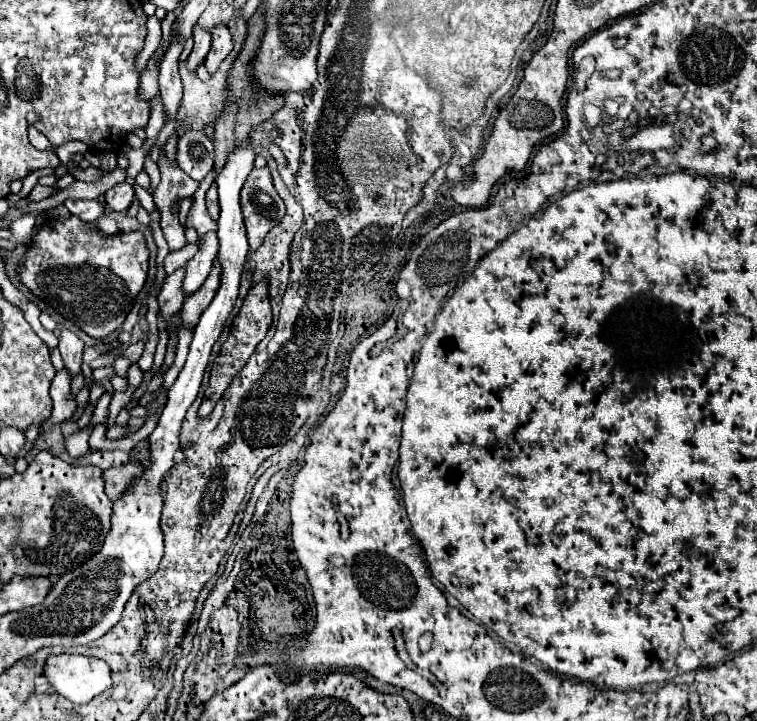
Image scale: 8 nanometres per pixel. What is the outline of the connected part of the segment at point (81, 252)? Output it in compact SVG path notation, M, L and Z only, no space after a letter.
M78 217L68 219L51 219L40 229L34 231L32 245L26 257L20 263L20 281L38 297L48 301L54 309L62 313L64 319L78 325L84 333L94 339L102 339L118 329L132 309L132 301L136 299L138 291L142 289L146 275L148 275L148 247L144 243L142 233L122 233L116 237L100 235L88 223L82 223Z

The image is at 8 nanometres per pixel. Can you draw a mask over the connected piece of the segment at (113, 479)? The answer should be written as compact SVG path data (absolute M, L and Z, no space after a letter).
M130 459L122 467L106 469L102 479L106 483L106 495L110 497L110 501L116 501L122 495L122 491L134 481L134 477L140 473L142 473L142 465L136 459Z

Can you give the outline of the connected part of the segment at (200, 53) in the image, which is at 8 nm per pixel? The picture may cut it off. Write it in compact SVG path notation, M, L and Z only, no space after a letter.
M196 23L196 25L194 25L192 39L194 39L194 49L192 49L190 57L188 57L188 69L190 69L190 71L196 71L198 63L204 61L204 57L206 57L208 51L210 51L210 33L204 31L204 29Z

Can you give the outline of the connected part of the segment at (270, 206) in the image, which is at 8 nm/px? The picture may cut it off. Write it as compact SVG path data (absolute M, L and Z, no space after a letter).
M268 167L262 169L252 169L242 193L240 193L240 203L242 203L242 213L244 213L244 225L248 231L248 241L250 249L256 251L266 233L280 223L284 217L284 201L274 189L272 175Z

